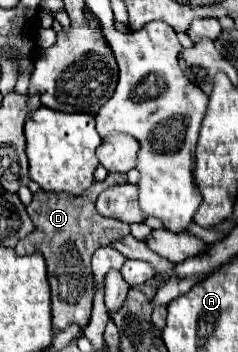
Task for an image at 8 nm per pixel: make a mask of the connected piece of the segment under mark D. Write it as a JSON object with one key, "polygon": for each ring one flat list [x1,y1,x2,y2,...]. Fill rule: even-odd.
{"polygon":[[109,174,103,182,93,182,89,190,81,196,71,196,63,192,37,192,33,194,31,204,27,206,27,214,35,224,35,230,25,236,17,246,17,254,33,254,41,252,45,254,47,262,47,274,51,284,51,302,53,302,53,322,57,330,65,330,73,324,79,328,87,328,91,320,91,284,93,284,93,272,91,272,91,256,99,246,107,246,115,238,123,238,129,234,129,224,105,218,95,210,97,196,115,186,125,184,125,174]]}

